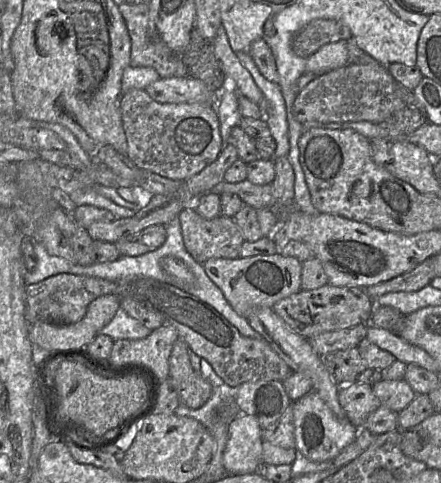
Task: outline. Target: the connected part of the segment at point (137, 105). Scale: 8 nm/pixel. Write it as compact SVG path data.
M133 90L121 98L120 109L127 139L127 157L140 169L184 183L220 155L220 123L212 105L162 104L143 90Z

